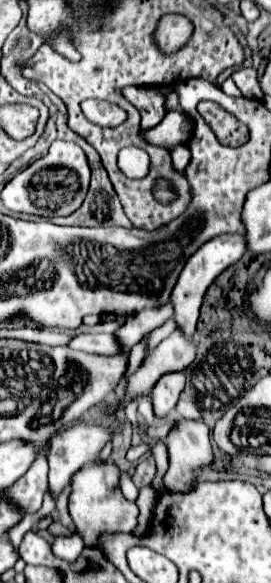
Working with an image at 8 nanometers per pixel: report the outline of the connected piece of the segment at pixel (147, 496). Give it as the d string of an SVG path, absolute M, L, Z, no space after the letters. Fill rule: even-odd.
M148 485L148 487L144 487L144 489L140 489L140 497L138 497L138 501L136 501L136 505L138 505L138 525L136 525L136 529L132 531L132 535L136 535L136 537L142 537L148 529L150 529L150 521L152 521L152 517L154 517L154 505L156 505L156 497L158 493Z

